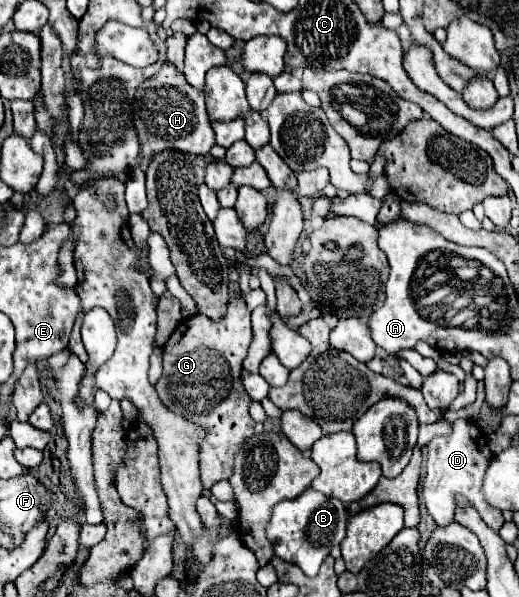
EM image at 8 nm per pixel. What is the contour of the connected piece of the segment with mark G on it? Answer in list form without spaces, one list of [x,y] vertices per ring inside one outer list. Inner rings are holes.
[[[234,298],[230,300],[226,316],[218,322],[202,314],[182,320],[164,344],[164,370],[156,382],[156,390],[160,400],[170,410],[188,416],[208,430],[208,436],[200,446],[200,472],[204,488],[232,476],[234,456],[254,434],[254,420],[248,414],[252,398],[240,382],[242,360],[248,354],[250,342],[250,312],[242,298]]]

